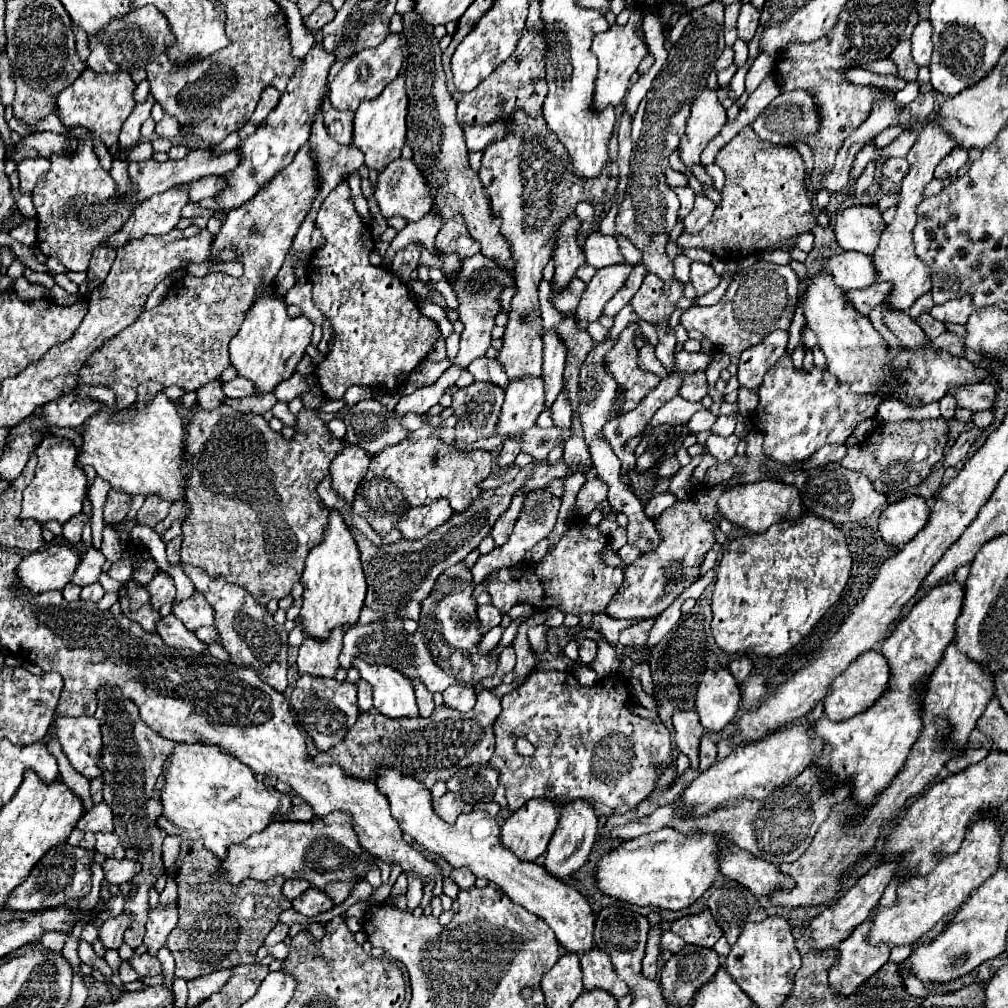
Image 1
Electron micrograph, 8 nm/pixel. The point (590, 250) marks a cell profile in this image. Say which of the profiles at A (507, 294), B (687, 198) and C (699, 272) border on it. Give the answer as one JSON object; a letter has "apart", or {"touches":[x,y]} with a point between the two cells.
{"A":"apart","B":"apart","C":"apart"}

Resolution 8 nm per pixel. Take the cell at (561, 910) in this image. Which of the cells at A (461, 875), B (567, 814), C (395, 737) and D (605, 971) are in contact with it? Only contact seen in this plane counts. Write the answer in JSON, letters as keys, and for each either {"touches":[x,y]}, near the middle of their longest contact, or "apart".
{"A":{"touches":[468,870]},"B":{"touches":[551,874]},"C":{"touches":[402,774]},"D":{"touches":[585,950]}}

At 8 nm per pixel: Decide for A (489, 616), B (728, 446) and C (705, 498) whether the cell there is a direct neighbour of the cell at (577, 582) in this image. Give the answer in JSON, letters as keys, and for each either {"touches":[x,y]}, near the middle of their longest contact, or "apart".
{"A":{"touches":[497,608]},"B":"apart","C":{"touches":[615,592]}}

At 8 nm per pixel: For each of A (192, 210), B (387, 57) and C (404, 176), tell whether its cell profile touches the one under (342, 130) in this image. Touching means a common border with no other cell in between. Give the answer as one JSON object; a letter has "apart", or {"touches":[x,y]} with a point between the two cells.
{"A":"apart","B":{"touches":[337,109]},"C":"apart"}

